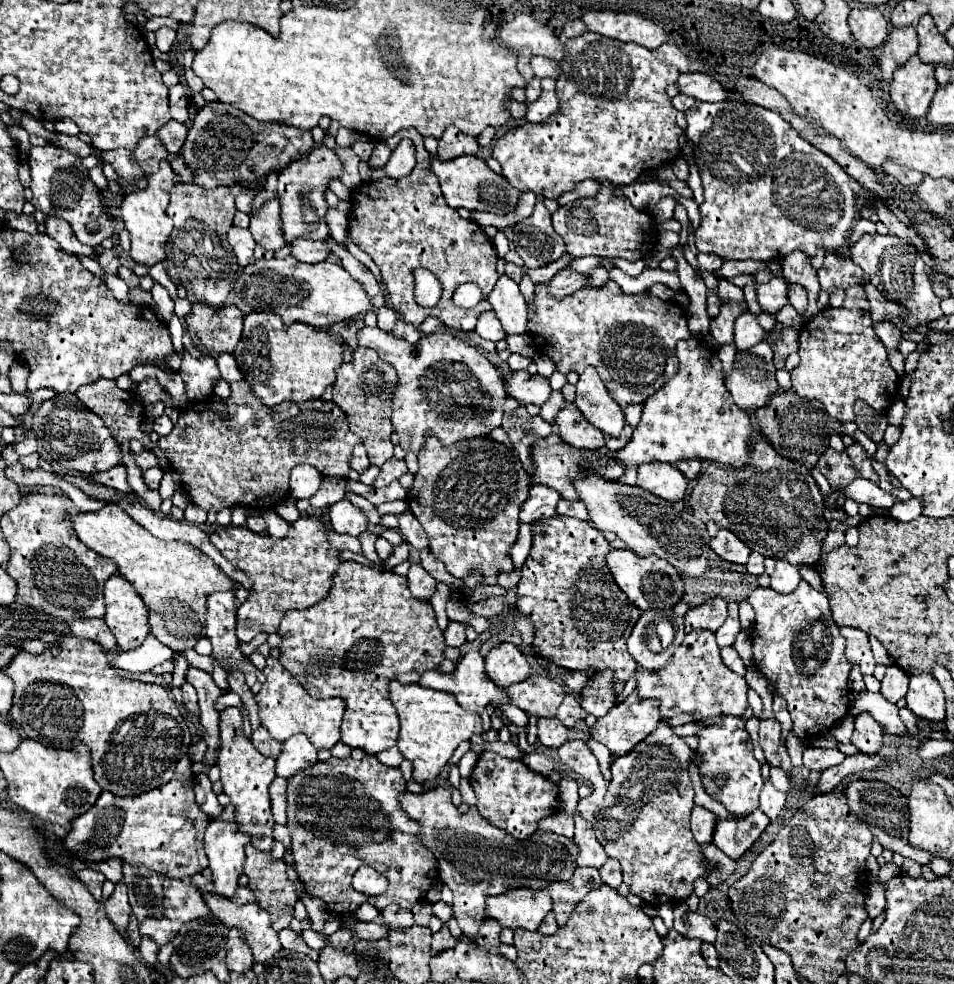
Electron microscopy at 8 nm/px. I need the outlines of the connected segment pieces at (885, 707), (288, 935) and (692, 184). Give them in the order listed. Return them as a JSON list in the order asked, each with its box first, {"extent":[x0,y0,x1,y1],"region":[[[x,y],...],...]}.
[{"extent":[848,692,906,736],"region":[[[856,692],[848,710],[852,716],[858,716],[860,712],[870,714],[884,730],[892,736],[906,736],[906,726],[902,724],[898,716],[898,706],[888,702],[880,692]]]},{"extent":[280,928,320,960],"region":[[[286,928],[286,930],[282,930],[282,932],[280,932],[280,942],[282,942],[282,948],[302,952],[302,954],[310,956],[312,960],[318,960],[318,956],[320,956],[320,952],[318,952],[318,950],[312,950],[312,948],[304,942],[302,934],[298,934],[298,932],[290,930],[290,928]]]},{"extent":[686,161,704,206],"region":[[[693,161],[693,163],[691,164],[689,168],[690,168],[689,169],[690,173],[689,173],[688,180],[686,182],[693,192],[693,200],[699,206],[704,200],[703,188],[702,188],[702,182],[701,182],[699,169],[695,161]]]}]

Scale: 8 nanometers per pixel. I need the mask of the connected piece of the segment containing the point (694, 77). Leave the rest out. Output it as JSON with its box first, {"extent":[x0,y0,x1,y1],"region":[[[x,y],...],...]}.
{"extent":[676,74,728,102],"region":[[[680,74],[676,84],[682,94],[692,96],[698,102],[724,102],[728,98],[726,88],[708,74]]]}

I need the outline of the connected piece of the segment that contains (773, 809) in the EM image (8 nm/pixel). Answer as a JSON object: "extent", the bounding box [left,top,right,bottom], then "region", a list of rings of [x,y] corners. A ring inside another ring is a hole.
{"extent":[760,780,786,822],"region":[[[768,780],[762,788],[762,794],[760,794],[760,810],[770,818],[770,822],[774,822],[782,810],[786,802],[786,794],[784,792],[778,792],[772,782]]]}

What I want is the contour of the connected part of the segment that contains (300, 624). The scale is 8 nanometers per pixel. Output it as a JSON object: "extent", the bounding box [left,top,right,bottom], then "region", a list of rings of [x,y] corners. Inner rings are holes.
{"extent":[278,562,444,754],"region":[[[344,562],[340,564],[340,570],[336,572],[336,578],[332,578],[332,590],[328,594],[328,598],[320,600],[316,606],[310,606],[308,610],[290,610],[284,614],[280,626],[278,626],[278,634],[282,636],[280,642],[280,662],[282,666],[304,686],[304,690],[314,696],[314,698],[342,698],[346,702],[346,710],[344,710],[344,718],[342,718],[342,726],[340,726],[340,740],[344,744],[348,744],[350,748],[362,748],[366,754],[378,754],[390,746],[396,746],[396,734],[398,734],[398,722],[396,722],[396,710],[390,704],[388,698],[388,684],[392,680],[400,680],[402,684],[414,684],[420,680],[420,674],[424,674],[426,670],[436,670],[440,666],[440,662],[444,660],[444,634],[436,624],[436,614],[434,608],[428,602],[418,602],[406,584],[404,576],[398,576],[394,572],[388,570],[374,570],[368,566],[362,566],[358,562]]]}

